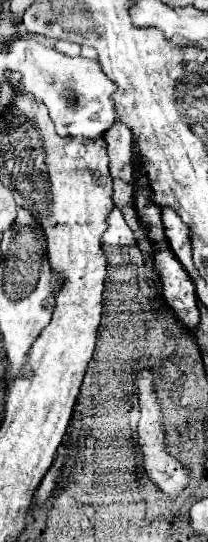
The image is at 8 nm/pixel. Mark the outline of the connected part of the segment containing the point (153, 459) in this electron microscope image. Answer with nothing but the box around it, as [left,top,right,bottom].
[137,370,187,494]

